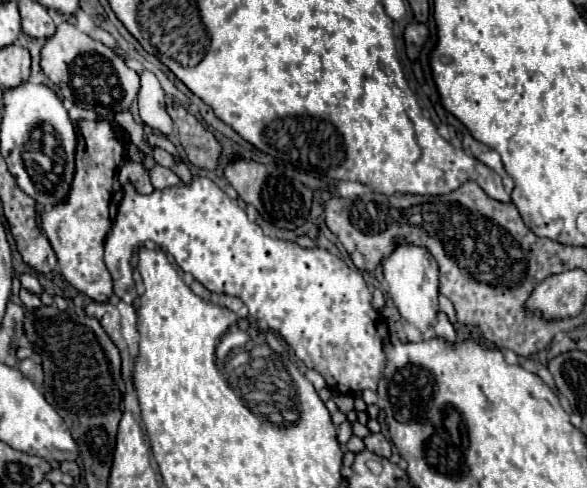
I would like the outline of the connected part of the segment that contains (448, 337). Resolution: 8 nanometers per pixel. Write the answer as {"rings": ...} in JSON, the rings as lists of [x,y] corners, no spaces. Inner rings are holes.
{"rings":[[[439,313],[439,321],[437,321],[437,325],[435,325],[435,333],[437,333],[449,347],[453,347],[453,345],[457,343],[455,329],[453,329],[453,325],[449,323],[449,319],[447,319],[445,313]]]}

